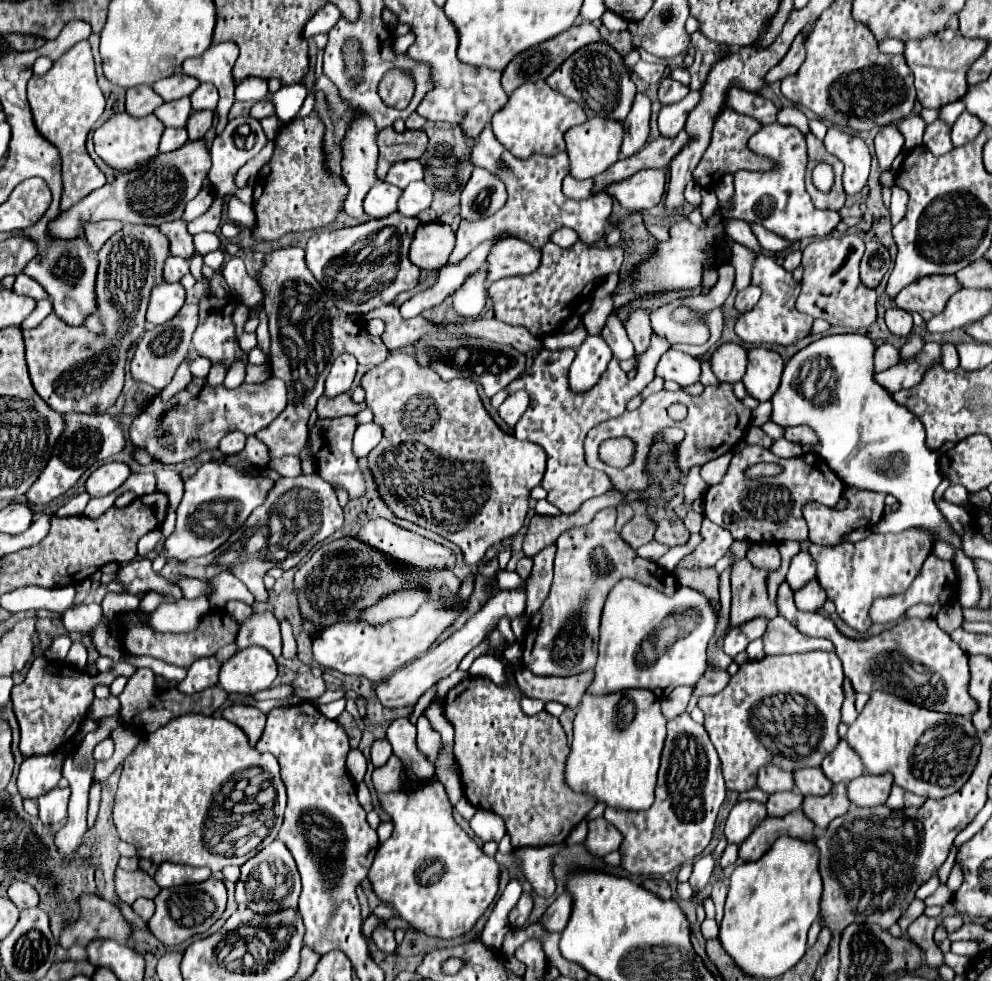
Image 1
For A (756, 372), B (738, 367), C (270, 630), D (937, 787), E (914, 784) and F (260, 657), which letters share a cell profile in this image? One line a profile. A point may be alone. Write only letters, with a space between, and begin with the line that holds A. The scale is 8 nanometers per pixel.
A
B
C
D E
F

